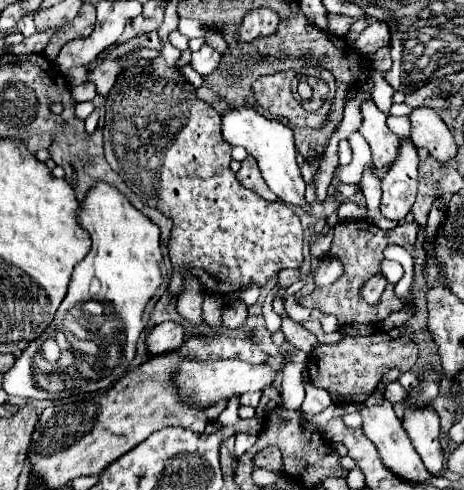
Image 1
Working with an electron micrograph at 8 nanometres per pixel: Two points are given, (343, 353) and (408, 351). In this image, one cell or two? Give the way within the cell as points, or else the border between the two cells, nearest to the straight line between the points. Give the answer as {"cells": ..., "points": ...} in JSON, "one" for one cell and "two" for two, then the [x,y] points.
{"cells":"one","points":[[374,360]]}

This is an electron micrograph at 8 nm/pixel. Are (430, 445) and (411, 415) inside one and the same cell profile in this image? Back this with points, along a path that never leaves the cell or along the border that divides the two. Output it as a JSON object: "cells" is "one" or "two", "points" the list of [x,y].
{"cells":"one","points":[[420,431]]}

